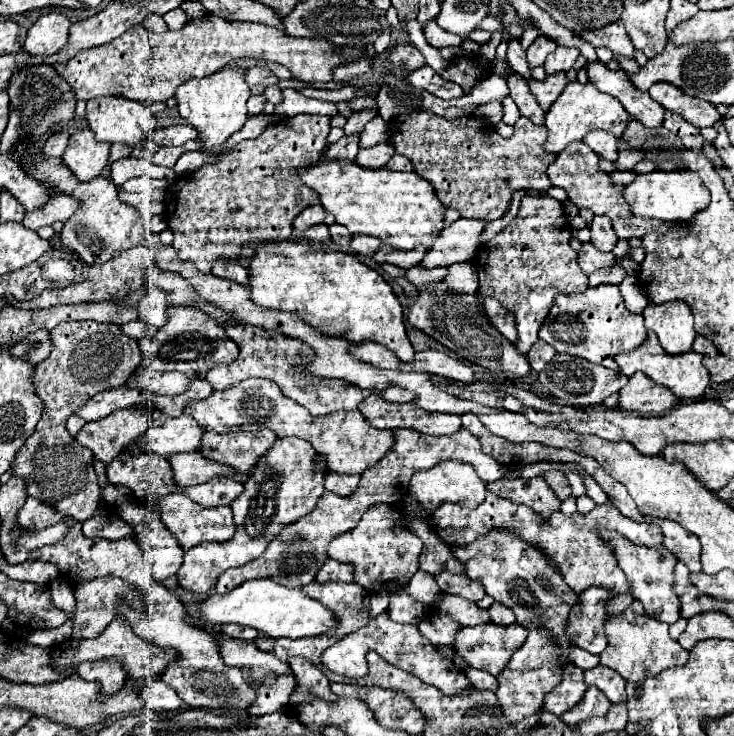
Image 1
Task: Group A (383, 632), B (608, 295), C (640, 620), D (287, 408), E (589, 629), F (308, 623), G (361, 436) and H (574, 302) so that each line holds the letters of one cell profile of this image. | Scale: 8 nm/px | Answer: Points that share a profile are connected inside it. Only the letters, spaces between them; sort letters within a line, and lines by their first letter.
A
B H
C
D G
E
F

